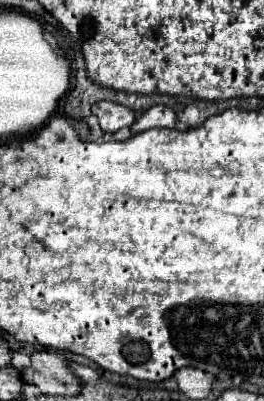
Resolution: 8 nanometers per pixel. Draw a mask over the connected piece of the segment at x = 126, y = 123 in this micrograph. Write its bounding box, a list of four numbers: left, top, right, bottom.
[93,102,135,134]

